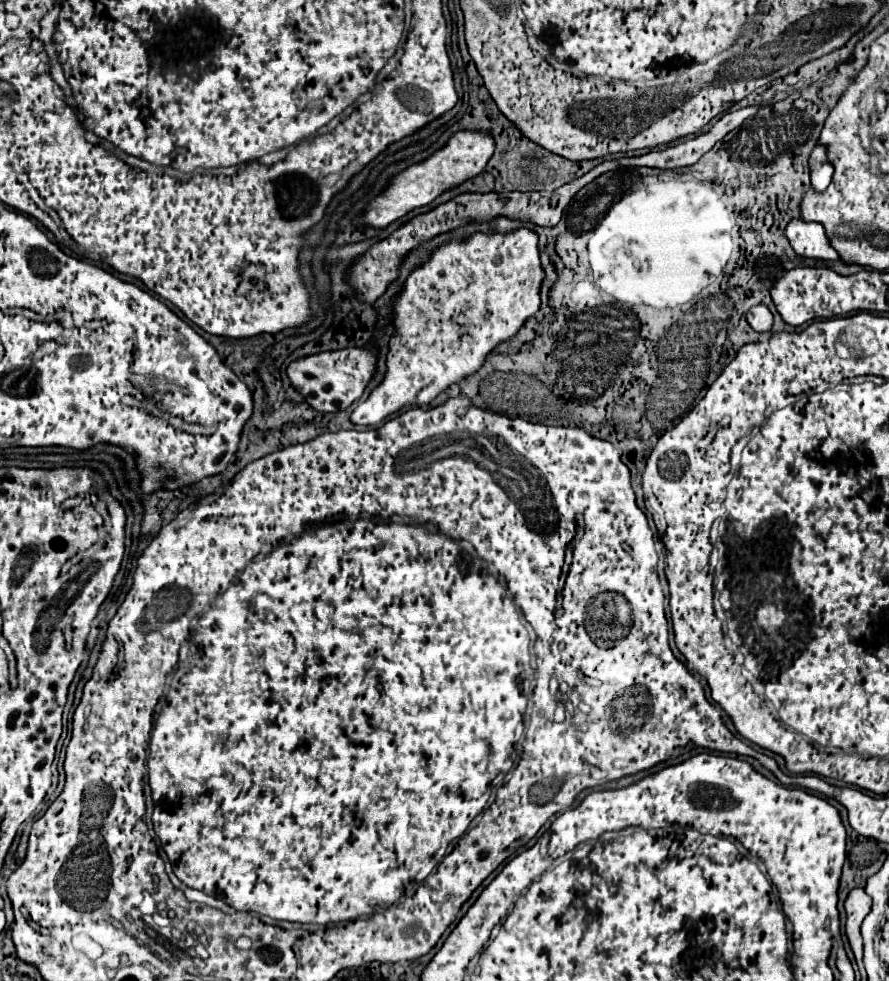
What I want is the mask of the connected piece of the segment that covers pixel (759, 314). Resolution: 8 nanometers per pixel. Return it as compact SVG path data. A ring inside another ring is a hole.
M762 304L750 308L750 312L746 314L746 318L748 318L748 324L750 324L756 332L768 332L768 330L772 328L772 324L774 324L772 312L770 312L766 306L762 306Z

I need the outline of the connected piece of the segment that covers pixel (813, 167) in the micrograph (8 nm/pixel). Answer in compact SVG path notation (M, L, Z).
M816 144L812 156L810 156L810 178L812 178L812 190L814 192L824 192L828 184L832 182L834 168L832 162L828 160L824 144Z

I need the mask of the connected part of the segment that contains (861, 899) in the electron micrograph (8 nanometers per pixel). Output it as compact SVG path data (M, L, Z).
M854 888L846 902L844 902L844 910L846 910L846 936L850 940L852 952L856 956L856 960L860 962L862 958L862 936L860 936L860 924L866 918L866 914L870 912L872 900L870 896L864 892L864 888Z

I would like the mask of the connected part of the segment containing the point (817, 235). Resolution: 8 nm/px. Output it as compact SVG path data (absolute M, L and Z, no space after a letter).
M792 218L784 230L790 246L806 258L822 258L822 260L840 260L840 254L828 244L828 236L822 224L806 222L802 218Z

